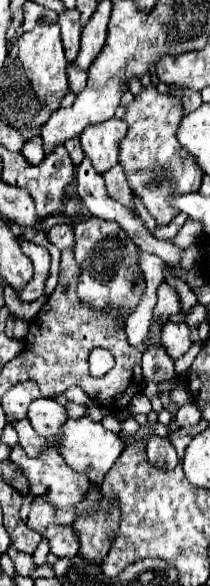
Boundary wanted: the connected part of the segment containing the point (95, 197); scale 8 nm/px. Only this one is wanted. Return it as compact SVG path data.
M84 158L82 164L76 168L76 190L78 190L78 196L82 198L84 208L86 208L92 216L98 216L98 218L104 218L104 220L116 220L116 222L128 232L128 236L132 236L132 240L136 240L136 244L140 244L140 248L144 248L144 252L160 256L160 258L162 258L166 264L170 264L170 266L178 266L178 262L180 262L184 250L178 248L172 240L156 238L156 236L144 226L142 218L140 218L136 212L132 212L130 208L122 206L118 200L114 200L112 196L108 196L108 192L106 192L106 188L104 188L104 178L102 178L102 174L98 174L98 172L94 170L94 166L92 166L92 162L90 162L88 158Z

